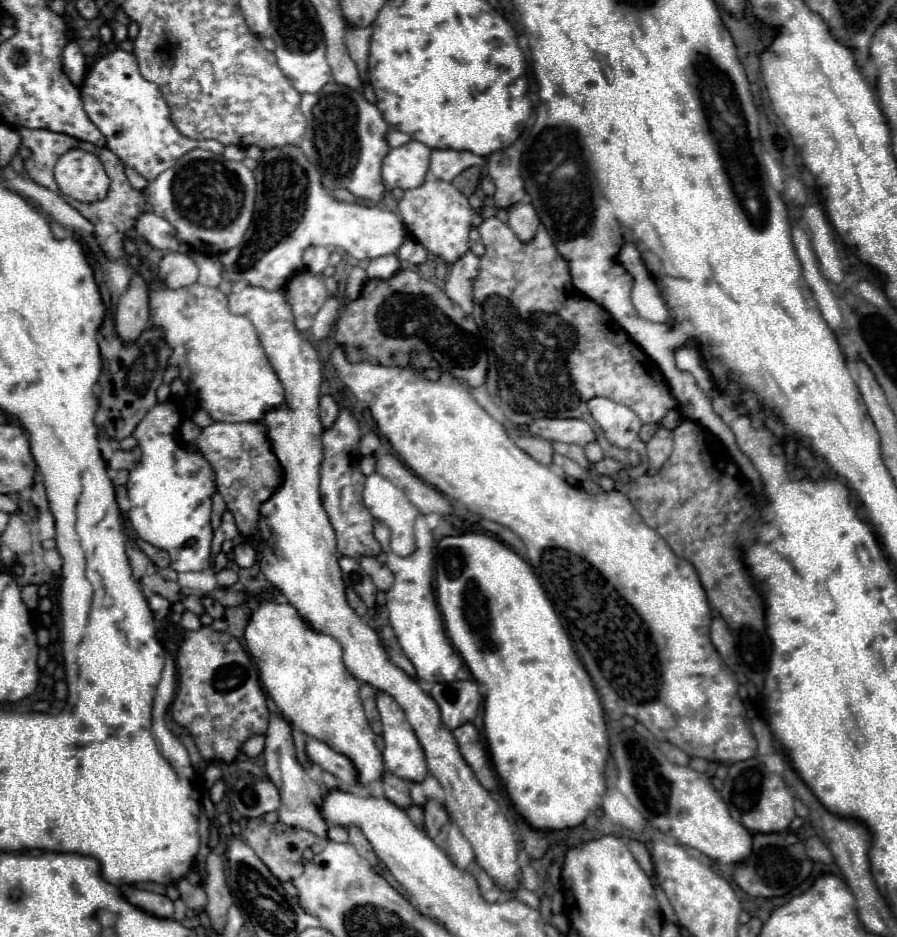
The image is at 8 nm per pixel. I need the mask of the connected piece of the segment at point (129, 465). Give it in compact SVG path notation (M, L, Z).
M135 447L131 451L119 449L109 459L109 467L111 469L127 469L127 471L131 471L131 469L137 467L137 461L141 461L141 449L139 447Z

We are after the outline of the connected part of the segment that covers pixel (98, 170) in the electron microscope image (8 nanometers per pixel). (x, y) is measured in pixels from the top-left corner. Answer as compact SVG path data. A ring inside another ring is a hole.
M69 149L55 165L55 181L75 201L97 201L107 195L109 177L101 161L83 149Z

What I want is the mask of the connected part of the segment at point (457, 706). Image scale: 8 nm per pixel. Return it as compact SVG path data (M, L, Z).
M475 681L437 683L431 687L429 695L439 705L441 721L449 729L455 729L463 723L473 721L481 703L481 693Z

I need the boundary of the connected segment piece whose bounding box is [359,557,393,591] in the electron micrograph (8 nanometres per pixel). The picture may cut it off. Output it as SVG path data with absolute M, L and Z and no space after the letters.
M361 557L359 565L361 569L365 569L365 573L369 573L379 591L387 591L393 585L393 573L389 571L387 565L379 563L375 557Z

